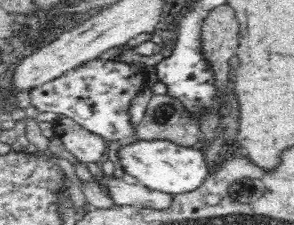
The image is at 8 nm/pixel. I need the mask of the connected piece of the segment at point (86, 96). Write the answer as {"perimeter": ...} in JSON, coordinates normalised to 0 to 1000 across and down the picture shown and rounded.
{"perimeter":[[[330,253],[112,391],[102,409],[105,462],[139,498],[221,507],[357,631],[398,631],[412,653],[435,653],[469,631],[466,578],[439,498],[446,453],[473,409],[510,396],[493,311],[497,298],[435,271]]]}

